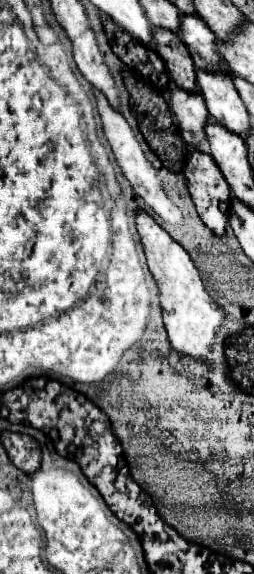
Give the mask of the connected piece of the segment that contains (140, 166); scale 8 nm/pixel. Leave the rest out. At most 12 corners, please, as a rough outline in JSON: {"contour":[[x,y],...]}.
{"contour":[[94,89],[122,175],[164,221],[182,225],[126,119]]}

